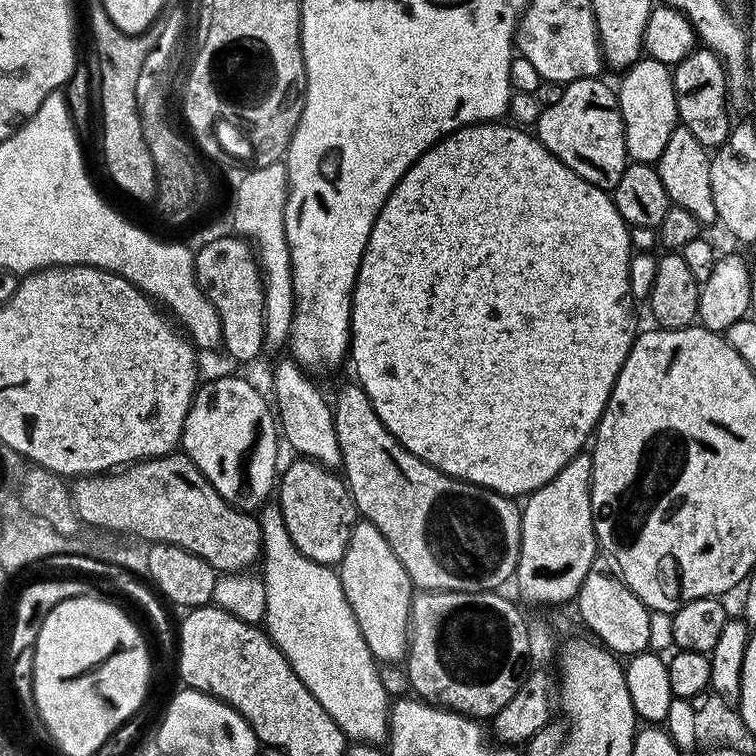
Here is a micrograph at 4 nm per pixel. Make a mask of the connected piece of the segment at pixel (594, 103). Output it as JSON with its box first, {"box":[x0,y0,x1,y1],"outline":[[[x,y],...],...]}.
{"box":[534,76,630,190],"outline":[[[587,76],[581,80],[572,80],[563,85],[560,97],[541,114],[536,120],[534,135],[537,140],[550,150],[574,174],[578,174],[586,182],[605,190],[618,186],[618,178],[622,178],[622,170],[630,162],[626,142],[624,141],[624,123],[620,113],[620,98],[608,84],[603,84],[603,79]]]}

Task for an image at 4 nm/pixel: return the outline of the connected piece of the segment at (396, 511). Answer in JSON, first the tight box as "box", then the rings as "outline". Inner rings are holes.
{"box":[331,383,521,592],"outline":[[[351,383],[352,384],[344,384],[337,390],[336,400],[334,396],[334,399],[331,401],[331,406],[332,417],[334,418],[334,430],[338,434],[342,475],[348,485],[348,493],[352,495],[356,503],[357,513],[359,513],[363,519],[369,520],[374,526],[378,526],[378,530],[384,535],[386,542],[390,542],[390,550],[394,550],[398,562],[402,562],[406,574],[410,577],[413,585],[415,585],[417,589],[430,592],[495,592],[503,589],[503,584],[506,583],[507,580],[509,583],[509,581],[515,577],[518,558],[520,557],[521,505],[511,496],[503,496],[489,488],[483,488],[477,484],[471,484],[465,480],[447,476],[442,470],[438,470],[434,466],[422,462],[422,458],[410,454],[410,450],[406,450],[406,446],[399,444],[394,438],[394,434],[390,434],[390,430],[386,430],[386,426],[381,422],[378,418],[378,414],[374,410],[370,398],[364,393],[359,383]]]}

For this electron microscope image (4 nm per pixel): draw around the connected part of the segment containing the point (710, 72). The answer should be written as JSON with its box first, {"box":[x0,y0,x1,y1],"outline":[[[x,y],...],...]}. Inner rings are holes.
{"box":[672,47,734,150],"outline":[[[697,47],[672,68],[672,81],[679,123],[690,130],[690,134],[694,134],[704,148],[717,150],[723,146],[734,125],[733,118],[728,117],[728,76],[724,72],[723,60],[709,48]]]}

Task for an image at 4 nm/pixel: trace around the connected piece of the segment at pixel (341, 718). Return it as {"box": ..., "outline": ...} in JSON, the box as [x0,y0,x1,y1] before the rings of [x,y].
{"box":[258,507,390,745],"outline":[[[265,507],[258,516],[264,547],[262,579],[266,586],[266,614],[263,623],[266,631],[278,651],[290,662],[294,674],[298,674],[306,690],[310,690],[310,694],[318,698],[318,706],[322,706],[322,710],[326,710],[326,714],[334,718],[334,722],[349,741],[383,745],[389,737],[390,695],[384,689],[384,680],[376,669],[378,661],[372,655],[370,646],[366,646],[362,630],[358,630],[358,622],[350,610],[350,602],[346,602],[339,575],[329,565],[314,562],[300,553],[286,530],[286,522],[279,507],[270,507]]]}

